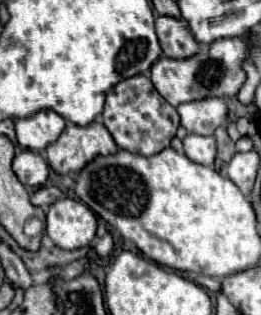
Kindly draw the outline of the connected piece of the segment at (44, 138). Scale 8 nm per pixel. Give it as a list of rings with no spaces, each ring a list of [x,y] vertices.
[[[40,110],[32,116],[16,120],[16,140],[20,146],[42,154],[48,144],[58,140],[64,128],[66,120],[60,114],[54,110]]]

